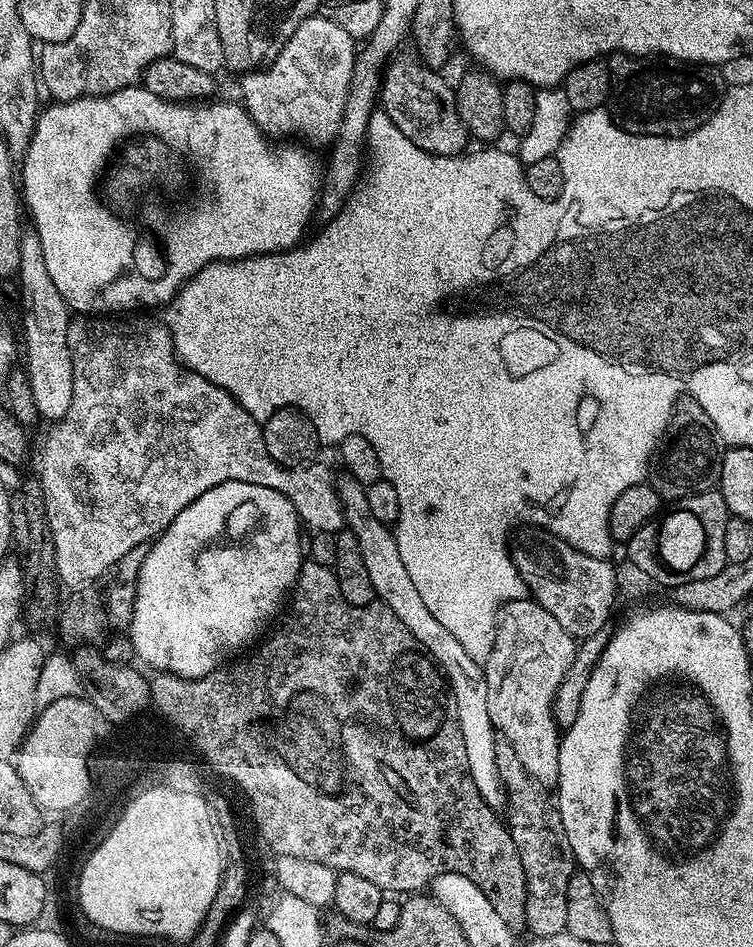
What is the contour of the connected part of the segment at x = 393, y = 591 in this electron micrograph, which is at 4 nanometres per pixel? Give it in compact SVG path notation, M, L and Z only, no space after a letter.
M344 474L337 479L336 492L342 502L347 531L352 532L354 538L358 538L358 550L362 554L362 562L366 562L367 572L370 573L370 582L374 585L376 600L381 604L390 606L390 610L394 610L394 614L398 614L400 621L406 625L406 630L410 630L410 634L414 634L420 647L436 661L445 680L448 681L448 687L458 710L458 726L462 730L462 742L466 742L468 769L471 777L474 778L474 784L478 786L478 794L482 794L484 803L490 805L491 808L503 809L506 804L506 793L504 783L500 781L498 774L498 762L494 762L494 746L498 739L498 733L495 726L490 722L490 706L486 706L486 678L483 667L478 662L474 662L474 658L470 658L470 654L466 654L466 650L462 650L458 638L454 638L454 634L450 634L450 630L446 630L446 626L442 626L442 622L438 622L438 618L434 618L434 614L430 614L426 602L422 602L422 597L418 595L414 581L410 579L410 573L406 571L406 566L402 566L402 554L398 554L395 531L387 523L374 518L373 511L370 510L367 501L367 487L357 482L355 477Z

